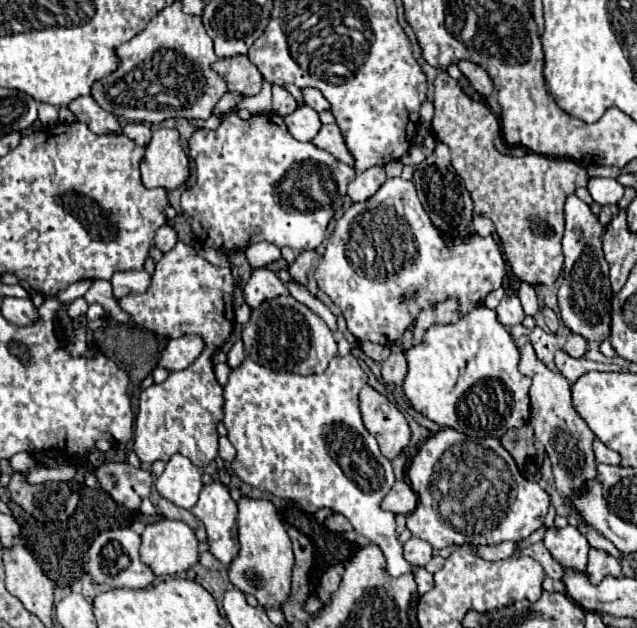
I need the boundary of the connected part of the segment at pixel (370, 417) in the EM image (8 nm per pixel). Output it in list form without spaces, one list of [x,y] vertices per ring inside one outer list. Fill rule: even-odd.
[[[364,385],[360,391],[362,421],[372,437],[376,437],[380,451],[386,459],[396,459],[410,443],[412,429],[406,417],[384,395]]]

